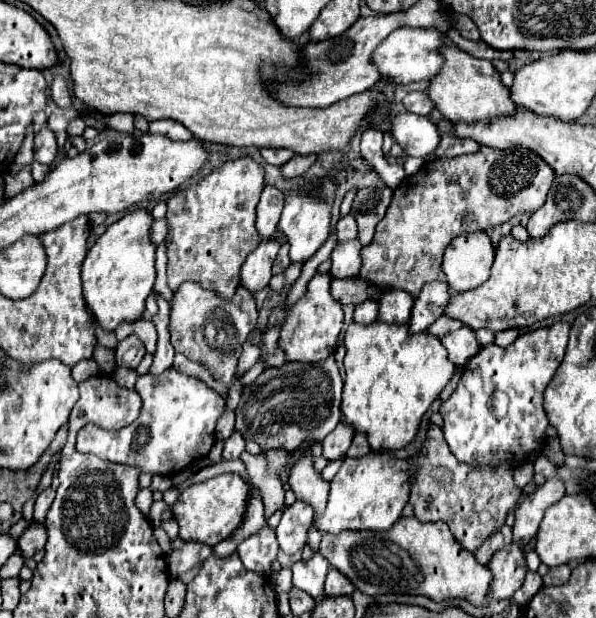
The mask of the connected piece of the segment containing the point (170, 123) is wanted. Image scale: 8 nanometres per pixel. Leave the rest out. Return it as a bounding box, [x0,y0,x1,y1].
[149,119,193,141]

